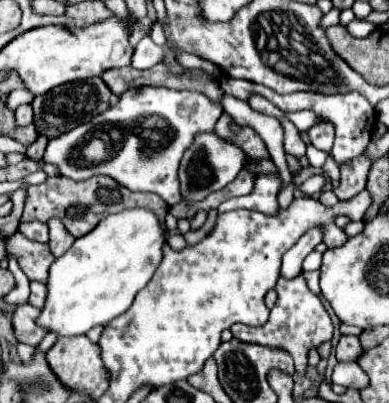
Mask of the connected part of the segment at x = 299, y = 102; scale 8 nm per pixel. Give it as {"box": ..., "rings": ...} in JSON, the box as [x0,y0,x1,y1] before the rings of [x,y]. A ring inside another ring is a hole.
{"box":[221,80,373,164],"rings":[[[221,80],[221,86],[225,88],[225,94],[231,94],[235,98],[241,98],[241,100],[247,100],[251,90],[265,96],[267,100],[271,100],[277,108],[281,110],[311,110],[315,114],[321,114],[323,118],[327,118],[329,122],[335,124],[335,144],[331,148],[331,156],[335,158],[337,164],[345,162],[345,160],[351,160],[355,156],[359,156],[367,144],[371,142],[371,134],[373,134],[373,106],[357,92],[347,92],[347,94],[337,94],[337,96],[325,96],[325,94],[317,94],[317,92],[291,92],[291,94],[277,94],[261,84],[251,84],[247,80]]]}

